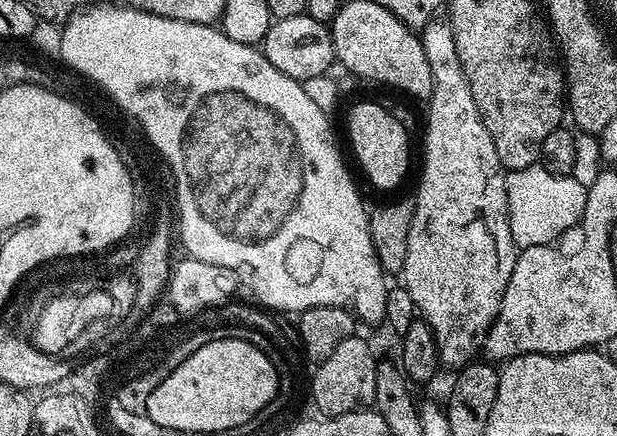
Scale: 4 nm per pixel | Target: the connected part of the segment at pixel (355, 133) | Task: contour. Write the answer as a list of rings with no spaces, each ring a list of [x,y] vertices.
[[[360,102],[348,114],[348,142],[352,145],[352,154],[356,157],[358,165],[364,169],[364,174],[380,190],[392,190],[408,174],[408,161],[411,160],[412,154],[408,151],[409,131],[394,120],[391,109],[386,105],[379,106],[376,102]]]

